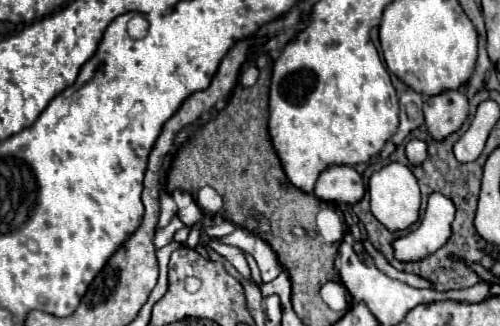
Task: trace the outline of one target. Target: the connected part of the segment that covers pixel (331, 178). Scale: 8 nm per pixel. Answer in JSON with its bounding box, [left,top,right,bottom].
[314,165,364,205]

